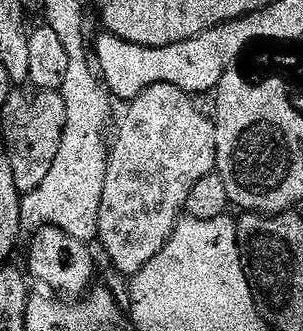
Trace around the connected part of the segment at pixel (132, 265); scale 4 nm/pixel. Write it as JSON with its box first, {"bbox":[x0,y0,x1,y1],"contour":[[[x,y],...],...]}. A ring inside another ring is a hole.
{"bbox":[98,83,216,275],"contour":[[[158,83],[154,87],[142,91],[142,95],[135,97],[127,106],[128,114],[120,121],[120,134],[114,137],[111,142],[108,154],[108,170],[106,171],[106,187],[100,204],[100,235],[98,241],[99,244],[104,244],[104,249],[108,252],[113,267],[120,273],[135,275],[138,271],[142,271],[142,267],[146,267],[146,263],[150,263],[150,259],[154,259],[154,255],[158,255],[158,251],[162,251],[162,247],[166,247],[166,243],[171,239],[172,232],[175,231],[182,214],[187,210],[190,191],[194,190],[203,176],[210,175],[216,169],[216,122],[209,114],[207,117],[192,101],[195,100],[176,85]]]}

